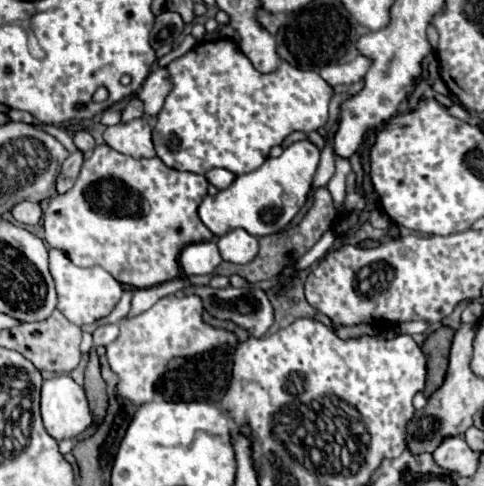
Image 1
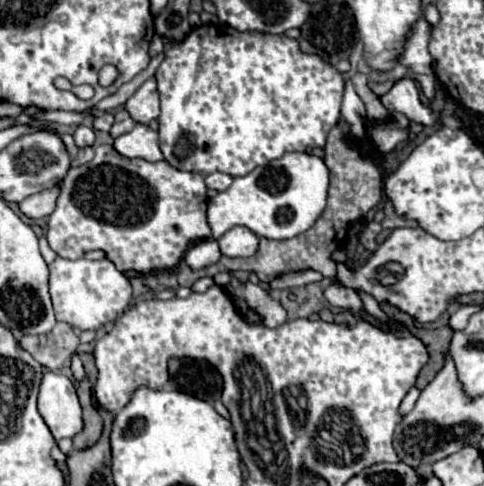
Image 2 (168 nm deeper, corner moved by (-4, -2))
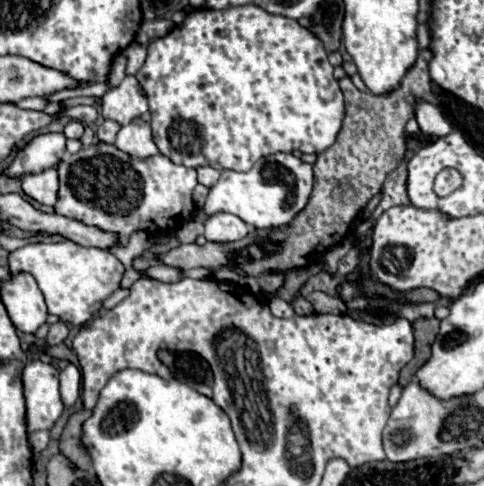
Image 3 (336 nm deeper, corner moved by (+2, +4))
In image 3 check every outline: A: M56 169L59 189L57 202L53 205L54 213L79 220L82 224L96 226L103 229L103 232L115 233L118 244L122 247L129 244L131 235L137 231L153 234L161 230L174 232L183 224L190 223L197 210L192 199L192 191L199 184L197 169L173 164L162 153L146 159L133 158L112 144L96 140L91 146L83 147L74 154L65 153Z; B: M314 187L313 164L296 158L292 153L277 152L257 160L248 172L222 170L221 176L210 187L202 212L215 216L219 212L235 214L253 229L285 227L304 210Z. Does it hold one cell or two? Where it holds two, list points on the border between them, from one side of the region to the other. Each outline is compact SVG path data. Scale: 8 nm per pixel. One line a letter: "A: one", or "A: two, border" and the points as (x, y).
A: one
B: one

